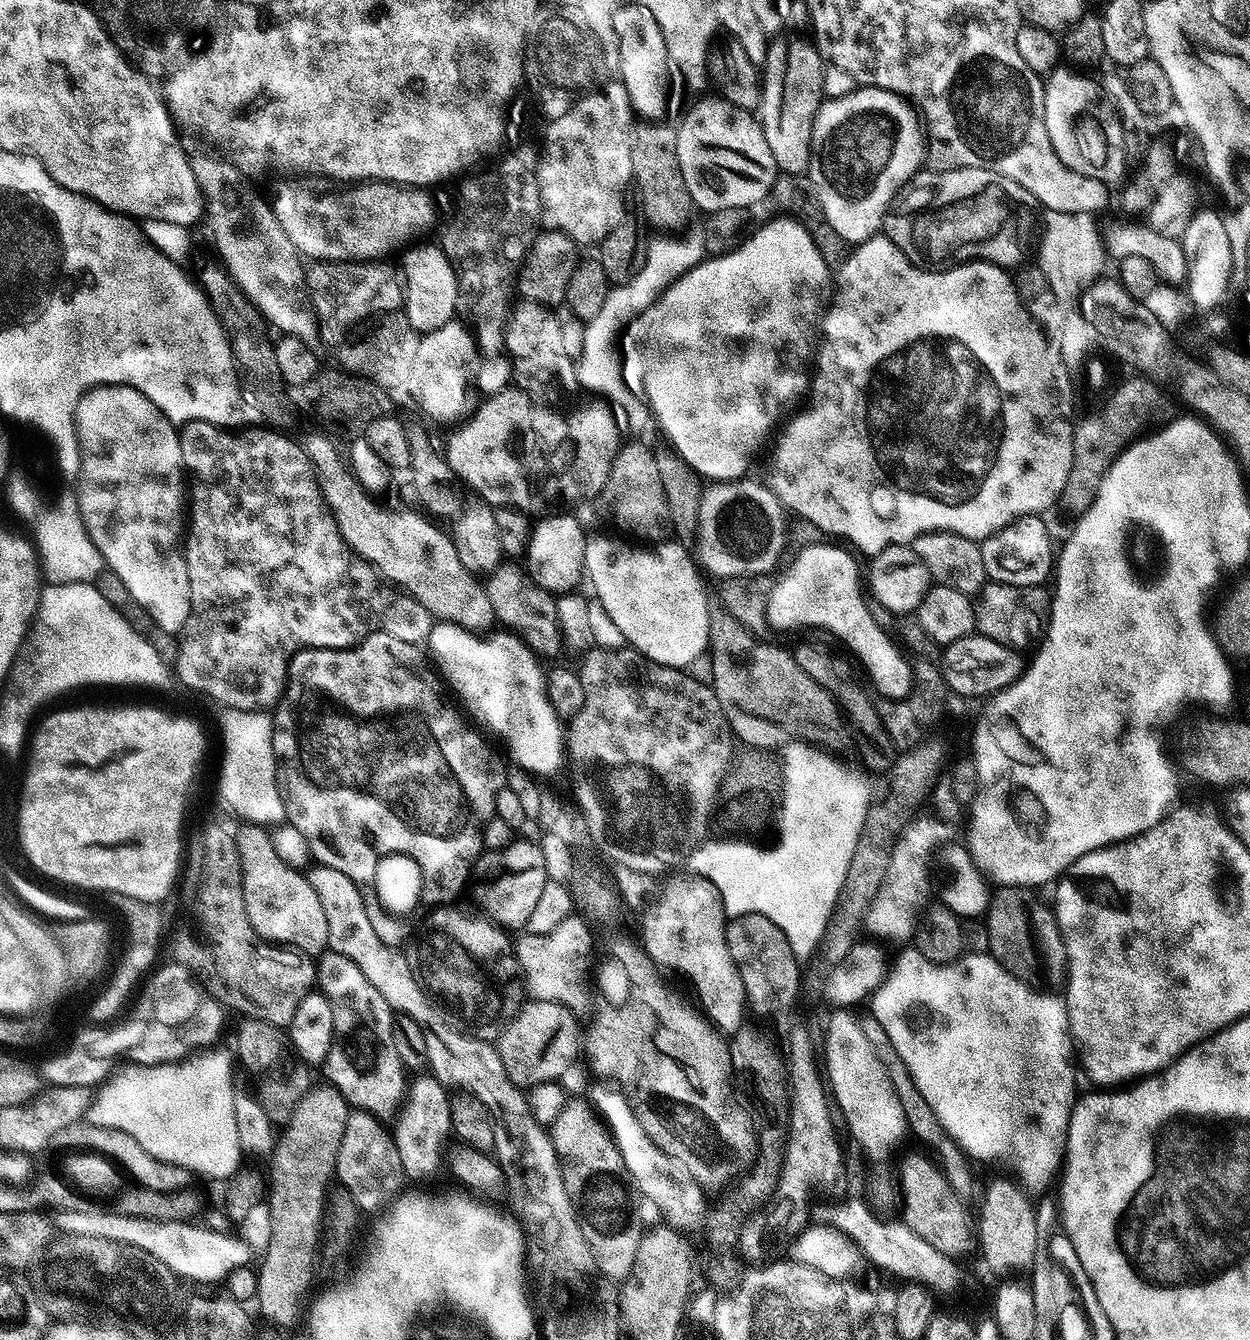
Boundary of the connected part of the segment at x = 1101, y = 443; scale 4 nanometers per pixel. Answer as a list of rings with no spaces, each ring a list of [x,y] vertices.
[[[1138,379],[1140,380],[1124,380],[1116,389],[1113,387],[1107,393],[1108,401],[1081,424],[1075,425],[1072,431],[1070,478],[1066,478],[1066,486],[1058,501],[1059,507],[1062,506],[1073,514],[1085,512],[1096,497],[1106,470],[1116,461],[1117,456],[1141,435],[1140,427],[1147,422],[1148,416],[1154,415],[1163,406],[1164,396],[1156,389],[1159,387],[1151,379]]]

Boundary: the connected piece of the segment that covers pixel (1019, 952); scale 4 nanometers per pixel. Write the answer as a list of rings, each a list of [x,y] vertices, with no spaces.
[[[1000,886],[988,897],[988,910],[982,917],[988,935],[986,951],[1003,968],[1023,982],[1032,982],[1044,968],[1044,948],[1054,940],[1054,916],[1036,901],[1032,888]]]

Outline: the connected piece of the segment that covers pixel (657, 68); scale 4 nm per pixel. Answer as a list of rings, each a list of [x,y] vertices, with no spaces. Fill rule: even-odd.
[[[635,2],[621,6],[613,16],[613,24],[619,44],[617,73],[627,89],[633,113],[648,122],[661,121],[668,106],[664,74],[670,70],[663,33],[649,10]]]

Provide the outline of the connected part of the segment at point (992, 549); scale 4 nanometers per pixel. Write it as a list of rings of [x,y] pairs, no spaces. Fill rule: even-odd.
[[[1020,516],[1014,522],[1010,522],[1002,530],[998,530],[992,536],[979,541],[982,550],[982,566],[986,566],[988,580],[997,584],[1009,584],[1019,588],[1034,588],[1043,585],[1043,580],[1053,575],[1054,572],[1054,548],[1052,552],[1052,536],[1048,528],[1043,524],[1040,516]]]

